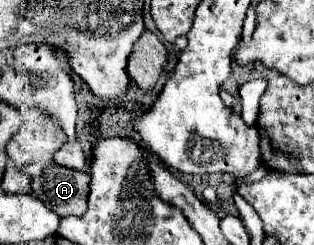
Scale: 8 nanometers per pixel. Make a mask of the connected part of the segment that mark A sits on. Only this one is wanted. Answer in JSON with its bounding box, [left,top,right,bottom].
[32,164,90,218]

